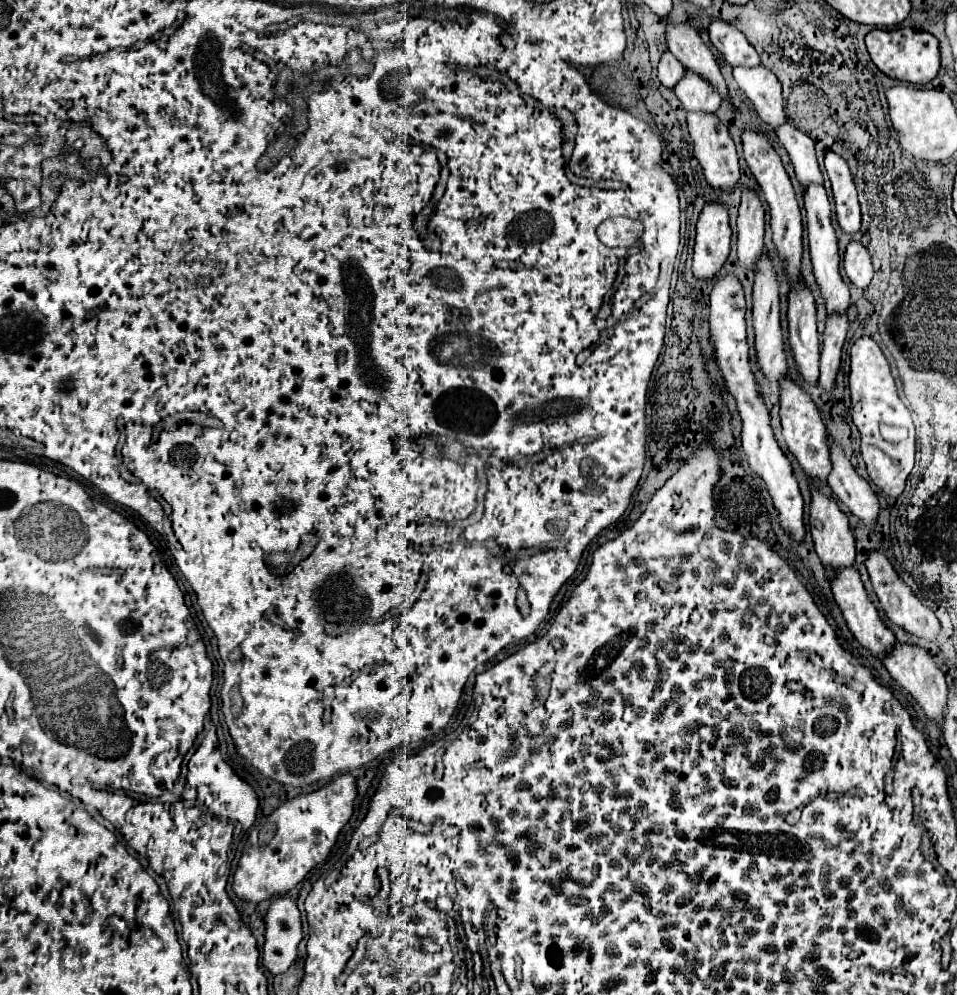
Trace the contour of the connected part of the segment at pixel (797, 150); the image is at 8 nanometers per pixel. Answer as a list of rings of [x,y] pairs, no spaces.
[[[790,121],[782,123],[774,131],[790,155],[790,161],[794,165],[796,179],[800,181],[800,185],[806,187],[808,183],[824,183],[822,173],[818,169],[816,153],[814,153],[814,141],[804,131],[794,127]]]

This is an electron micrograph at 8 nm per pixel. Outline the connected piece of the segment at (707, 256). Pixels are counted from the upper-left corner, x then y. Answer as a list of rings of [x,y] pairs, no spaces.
[[[708,201],[696,223],[696,245],[692,271],[698,279],[716,275],[730,253],[732,229],[728,223],[728,207]]]

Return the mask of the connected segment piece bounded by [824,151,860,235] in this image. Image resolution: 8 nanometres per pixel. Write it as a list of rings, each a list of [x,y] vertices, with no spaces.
[[[828,151],[824,157],[824,167],[832,183],[832,195],[836,205],[836,219],[844,233],[854,235],[860,229],[860,205],[856,197],[856,187],[852,181],[852,173],[842,155]]]

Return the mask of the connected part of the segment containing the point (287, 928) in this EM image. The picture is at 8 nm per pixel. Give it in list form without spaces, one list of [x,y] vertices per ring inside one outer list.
[[[278,897],[270,903],[266,913],[266,943],[262,949],[262,963],[272,975],[286,973],[298,955],[298,943],[302,941],[302,919],[296,903],[290,897]]]

